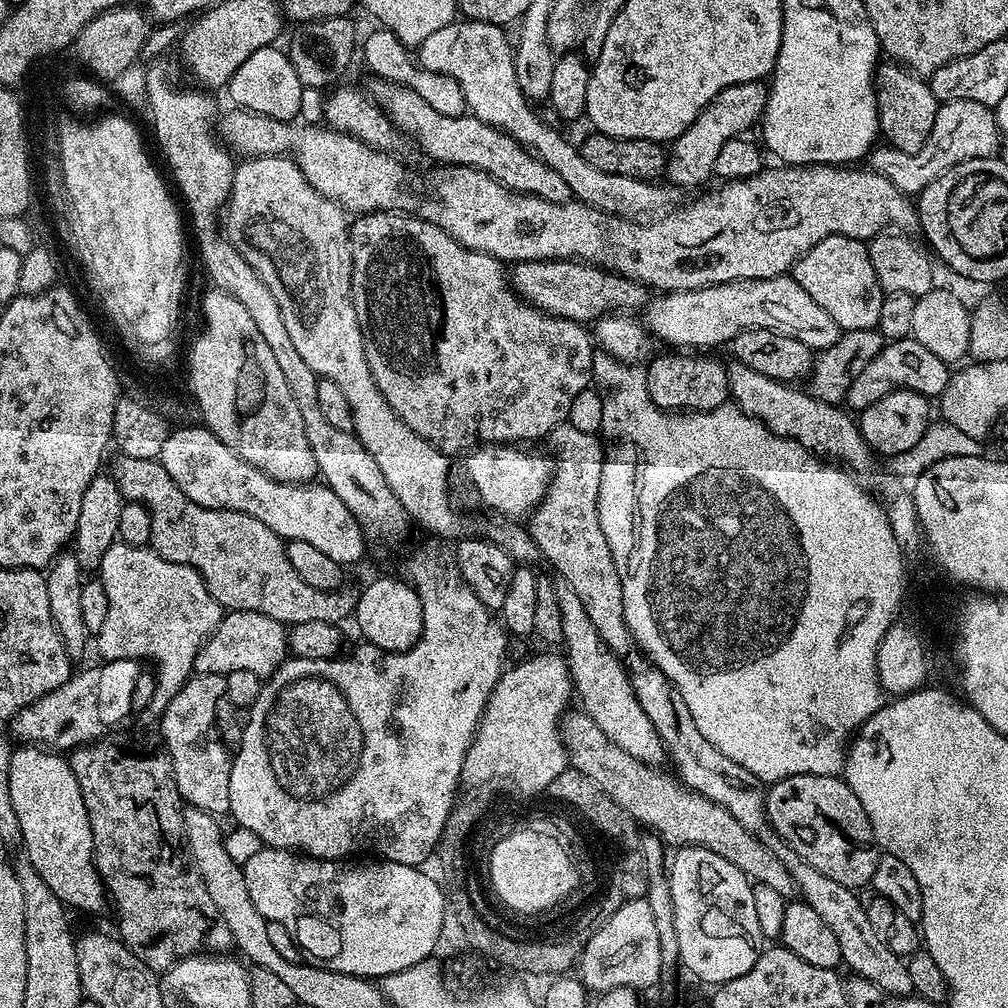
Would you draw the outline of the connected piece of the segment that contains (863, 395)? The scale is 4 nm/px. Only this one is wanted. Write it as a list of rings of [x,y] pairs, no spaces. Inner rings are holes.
[[[911,338],[893,340],[885,343],[884,349],[872,363],[857,372],[852,380],[852,388],[848,391],[846,404],[849,409],[862,410],[898,388],[909,388],[911,392],[917,392],[929,398],[938,398],[946,390],[949,375],[949,365],[945,364],[942,358],[930,354],[930,350],[922,346],[922,342]]]

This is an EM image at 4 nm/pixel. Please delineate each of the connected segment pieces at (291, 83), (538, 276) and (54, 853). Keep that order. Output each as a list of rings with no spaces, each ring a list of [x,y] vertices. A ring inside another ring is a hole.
[[[277,47],[263,48],[255,51],[238,68],[234,78],[226,86],[232,100],[237,107],[245,111],[260,113],[266,117],[272,117],[276,121],[291,123],[296,117],[304,102],[306,89],[294,71],[294,66],[289,62],[285,51],[278,51]]]
[[[525,260],[513,268],[516,269],[510,272],[512,291],[538,310],[563,320],[595,322],[601,316],[632,310],[628,308],[643,309],[650,300],[649,289],[637,280],[627,280],[617,272],[578,260]]]
[[[43,746],[17,747],[10,758],[10,798],[22,830],[23,855],[42,874],[42,882],[69,909],[102,911],[106,893],[92,855],[90,818],[67,759]]]

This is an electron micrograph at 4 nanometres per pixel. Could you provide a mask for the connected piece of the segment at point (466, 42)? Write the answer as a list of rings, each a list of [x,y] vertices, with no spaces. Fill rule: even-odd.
[[[457,18],[442,26],[418,49],[419,67],[434,74],[454,78],[464,95],[467,111],[482,122],[502,130],[514,138],[523,148],[537,156],[550,170],[563,178],[570,186],[573,197],[582,204],[602,210],[611,216],[620,216],[624,220],[640,220],[663,214],[681,203],[681,189],[664,182],[638,180],[634,176],[606,174],[596,166],[590,166],[581,155],[579,147],[571,144],[562,133],[536,117],[533,105],[522,94],[516,77],[516,58],[514,44],[499,24]]]

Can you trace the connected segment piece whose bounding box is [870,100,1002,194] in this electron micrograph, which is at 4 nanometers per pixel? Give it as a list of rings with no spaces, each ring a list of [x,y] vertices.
[[[946,100],[937,107],[934,126],[922,146],[914,154],[906,154],[891,146],[873,147],[870,153],[871,171],[882,174],[898,190],[909,194],[919,194],[930,182],[946,174],[962,162],[974,158],[990,158],[1001,151],[1000,128],[996,124],[996,113],[982,102],[969,100]]]

